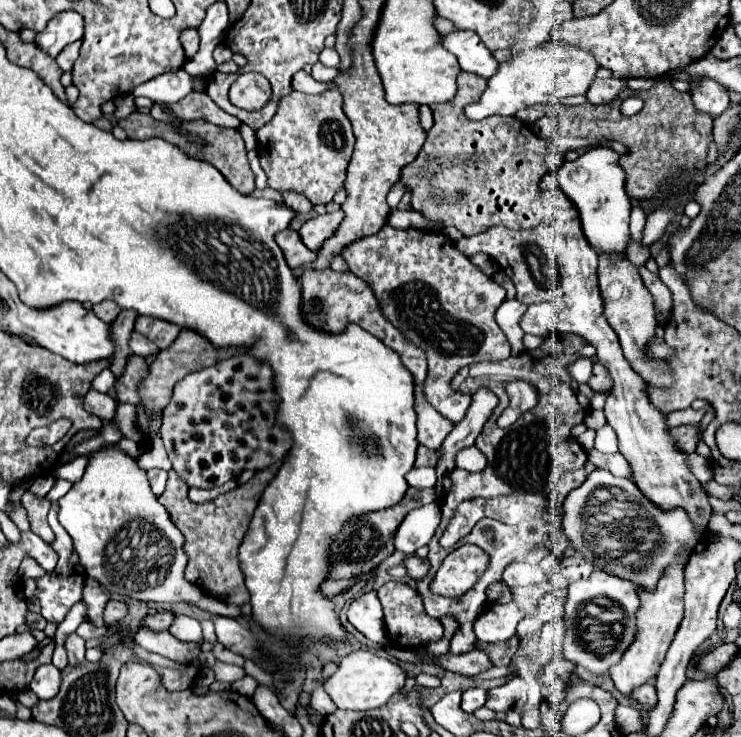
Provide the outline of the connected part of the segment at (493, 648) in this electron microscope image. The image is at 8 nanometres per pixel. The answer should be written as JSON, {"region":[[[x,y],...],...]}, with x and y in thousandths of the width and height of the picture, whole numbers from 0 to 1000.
{"region":[[[694,860],[688,868],[659,874],[653,885],[661,890],[661,898],[667,904],[686,904],[691,890],[694,890],[694,885],[696,885],[696,879],[699,879],[699,871],[702,871],[702,866]]]}

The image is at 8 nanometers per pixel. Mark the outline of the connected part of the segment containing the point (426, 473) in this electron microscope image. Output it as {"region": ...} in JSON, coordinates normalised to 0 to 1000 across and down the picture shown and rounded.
{"region":[[[556,635],[548,643],[548,654],[556,662],[586,662],[588,659],[588,638],[586,635]]]}

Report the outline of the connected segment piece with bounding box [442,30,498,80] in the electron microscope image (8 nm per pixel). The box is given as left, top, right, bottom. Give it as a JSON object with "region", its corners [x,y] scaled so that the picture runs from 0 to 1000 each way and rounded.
{"region":[[[618,41],[618,43],[599,49],[596,57],[599,57],[602,68],[607,68],[610,73],[618,76],[621,92],[626,98],[642,100],[653,109],[659,109],[659,106],[664,106],[664,100],[669,100],[669,95],[672,95],[669,79],[640,43]]]}

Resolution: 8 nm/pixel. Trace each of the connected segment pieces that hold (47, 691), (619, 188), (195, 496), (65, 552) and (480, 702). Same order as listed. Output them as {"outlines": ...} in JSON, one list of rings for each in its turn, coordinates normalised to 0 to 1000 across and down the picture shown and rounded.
{"outlines":[[[[59,901],[49,909],[46,915],[46,923],[40,928],[40,936],[57,947],[57,950],[65,950],[65,947],[73,947],[81,936],[81,925],[84,925],[84,917],[81,917],[81,909],[70,901]]],[[[799,201],[785,209],[775,220],[761,220],[750,236],[761,263],[777,277],[785,299],[785,312],[796,328],[796,334],[807,342],[807,347],[818,345],[823,353],[845,347],[850,328],[850,269],[842,258],[842,231],[834,223],[837,209],[823,201]]],[[[308,654],[308,657],[302,657],[302,659],[286,662],[286,665],[256,662],[256,665],[254,665],[254,676],[256,676],[259,681],[278,681],[278,678],[286,678],[286,676],[291,676],[291,673],[294,673],[294,670],[300,670],[300,668],[308,668],[313,659],[316,659],[316,654]]],[[[70,684],[70,692],[67,692],[67,697],[65,697],[65,708],[67,708],[73,725],[76,725],[76,730],[73,730],[73,735],[70,735],[67,741],[70,741],[73,749],[81,754],[81,760],[78,760],[78,768],[73,771],[70,779],[62,779],[62,782],[57,782],[57,784],[49,787],[49,811],[54,814],[57,836],[59,836],[65,844],[81,847],[81,844],[89,839],[92,828],[94,828],[105,814],[111,814],[111,798],[113,798],[113,790],[116,790],[116,773],[108,768],[108,757],[105,757],[105,752],[103,752],[103,746],[100,746],[100,741],[97,741],[94,725],[86,719],[86,714],[84,714],[84,711],[78,708],[78,703],[76,703],[76,689],[78,689],[78,687]]],[[[632,934],[632,936],[623,942],[623,961],[626,961],[632,969],[637,969],[642,961],[653,958],[656,947],[659,947],[659,936],[653,936],[653,934]]]]}

